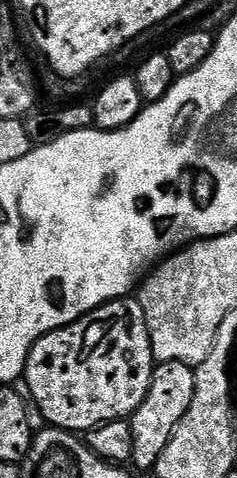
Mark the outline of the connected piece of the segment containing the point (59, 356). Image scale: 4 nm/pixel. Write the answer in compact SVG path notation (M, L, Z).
M129 296L116 298L82 315L69 326L52 330L42 336L28 353L28 364L22 376L29 382L33 398L49 427L71 432L87 432L96 426L105 426L107 422L131 419L132 413L142 404L150 388L153 369L152 345L150 332L146 328L144 309L139 300Z

